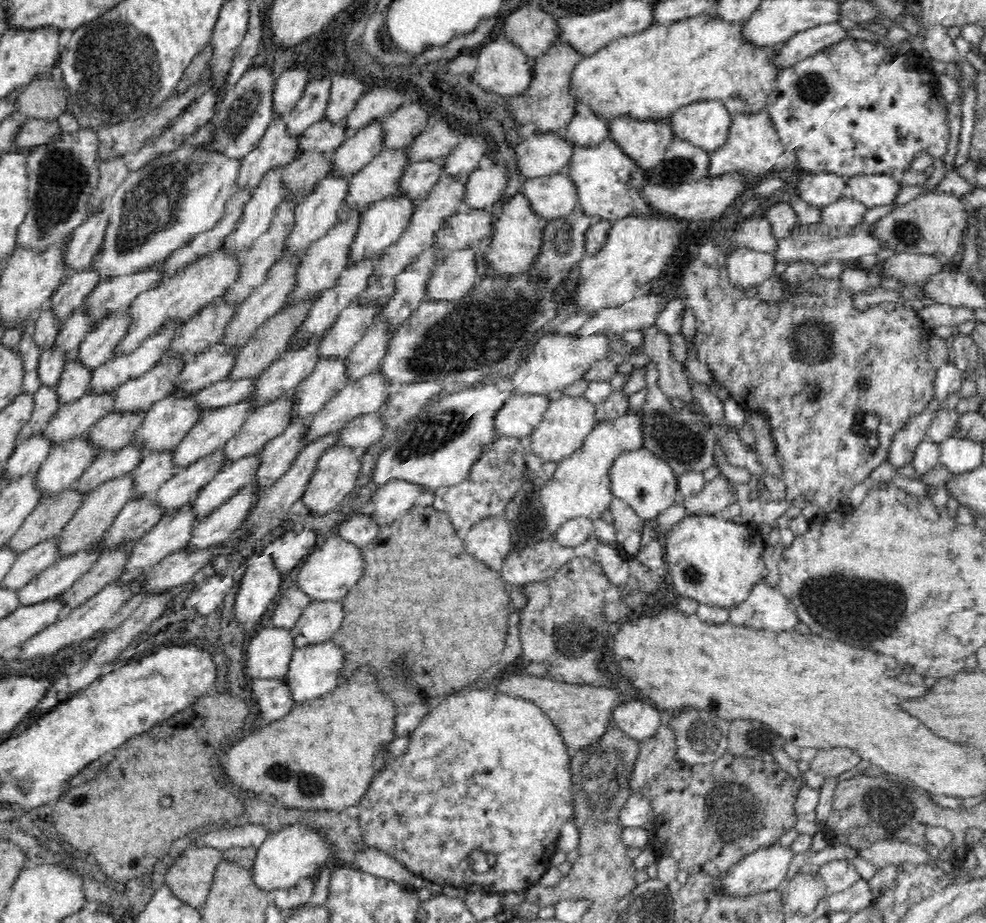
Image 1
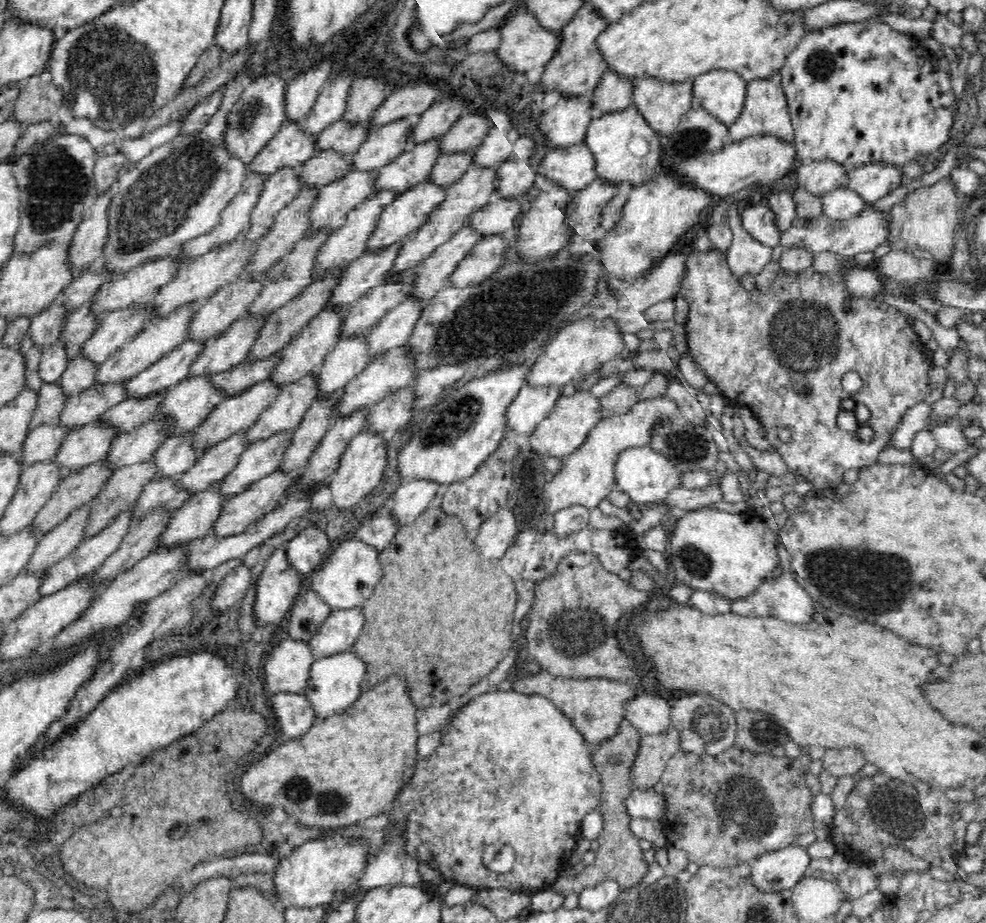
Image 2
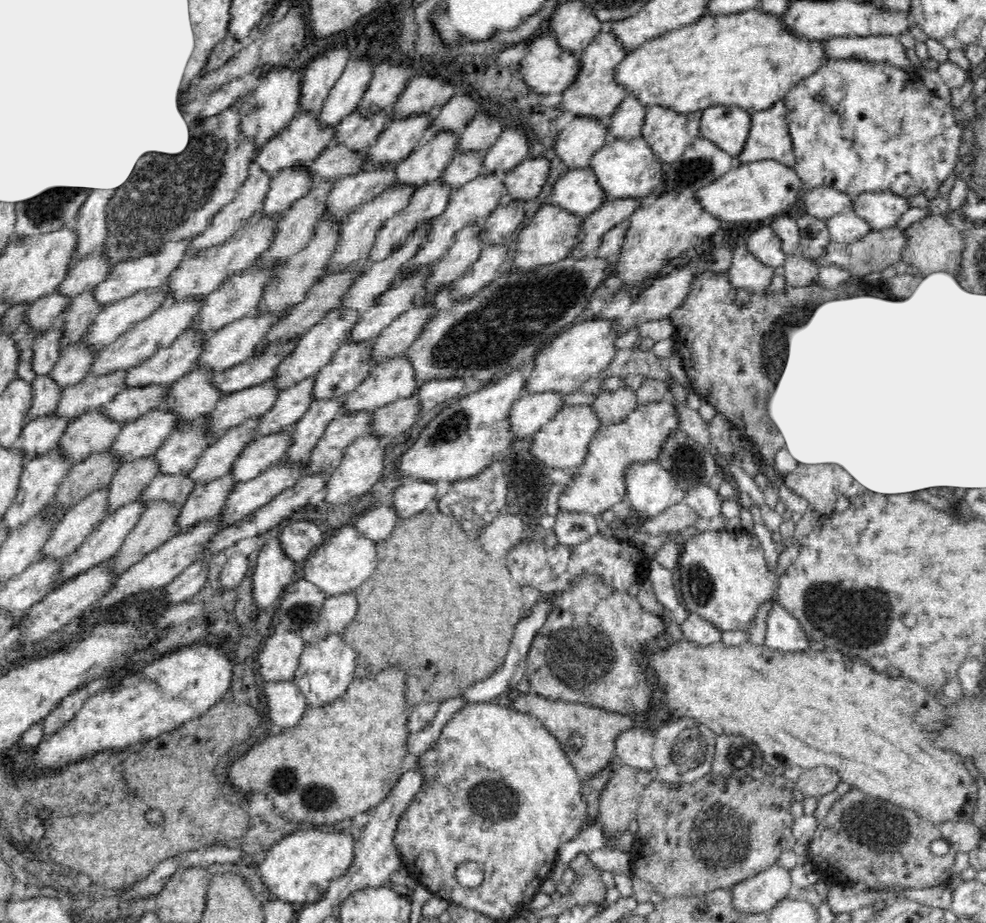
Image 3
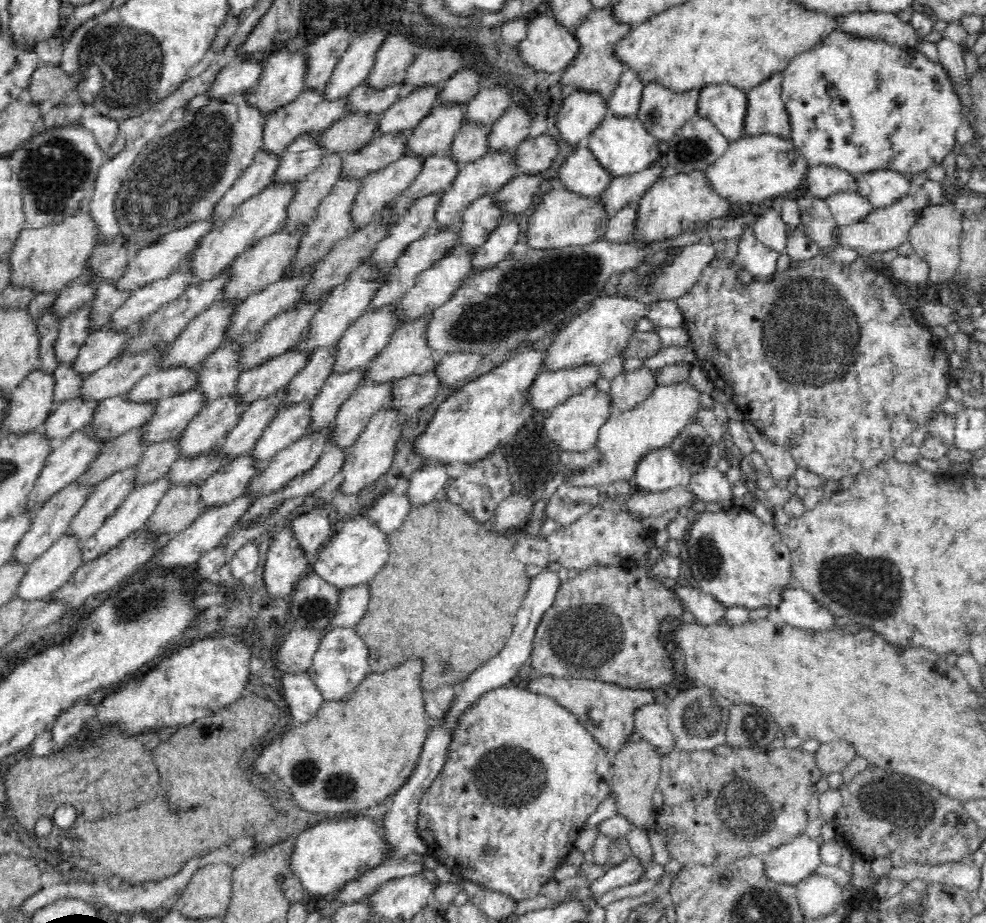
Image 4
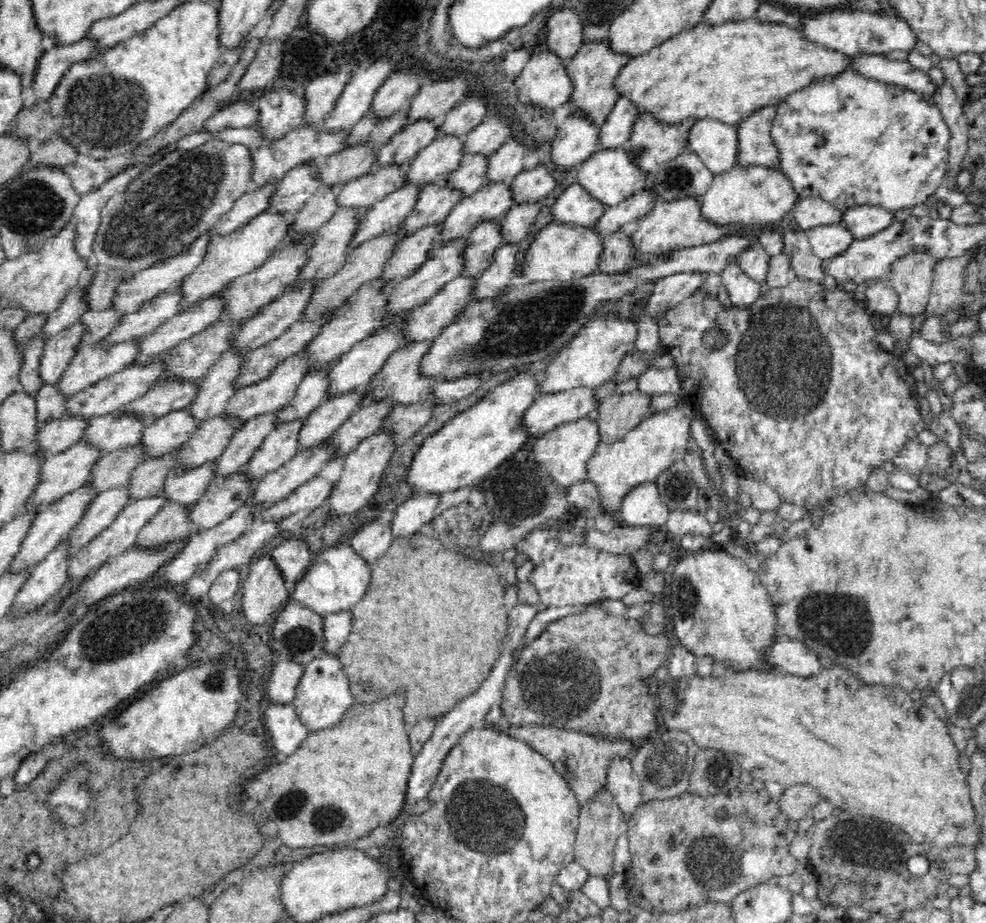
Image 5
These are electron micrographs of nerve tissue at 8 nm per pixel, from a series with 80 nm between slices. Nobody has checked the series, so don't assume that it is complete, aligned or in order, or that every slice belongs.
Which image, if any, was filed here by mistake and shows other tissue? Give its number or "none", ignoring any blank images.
none

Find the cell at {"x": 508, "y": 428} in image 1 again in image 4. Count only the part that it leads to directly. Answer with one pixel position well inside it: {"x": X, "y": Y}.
{"x": 553, "y": 388}

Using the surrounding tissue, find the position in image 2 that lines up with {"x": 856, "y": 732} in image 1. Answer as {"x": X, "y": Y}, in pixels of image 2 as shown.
{"x": 866, "y": 731}

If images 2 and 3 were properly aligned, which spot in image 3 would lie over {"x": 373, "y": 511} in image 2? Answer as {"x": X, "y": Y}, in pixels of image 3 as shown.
{"x": 360, "y": 510}

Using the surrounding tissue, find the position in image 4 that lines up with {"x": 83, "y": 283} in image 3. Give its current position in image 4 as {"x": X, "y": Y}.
{"x": 93, "y": 279}

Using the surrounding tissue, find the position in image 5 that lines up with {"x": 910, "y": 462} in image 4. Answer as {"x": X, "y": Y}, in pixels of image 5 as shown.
{"x": 880, "y": 494}

